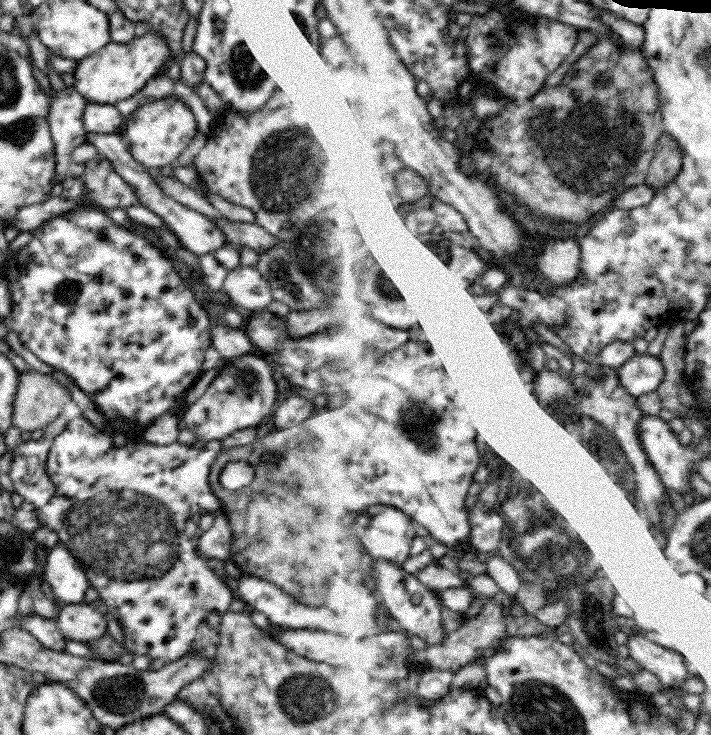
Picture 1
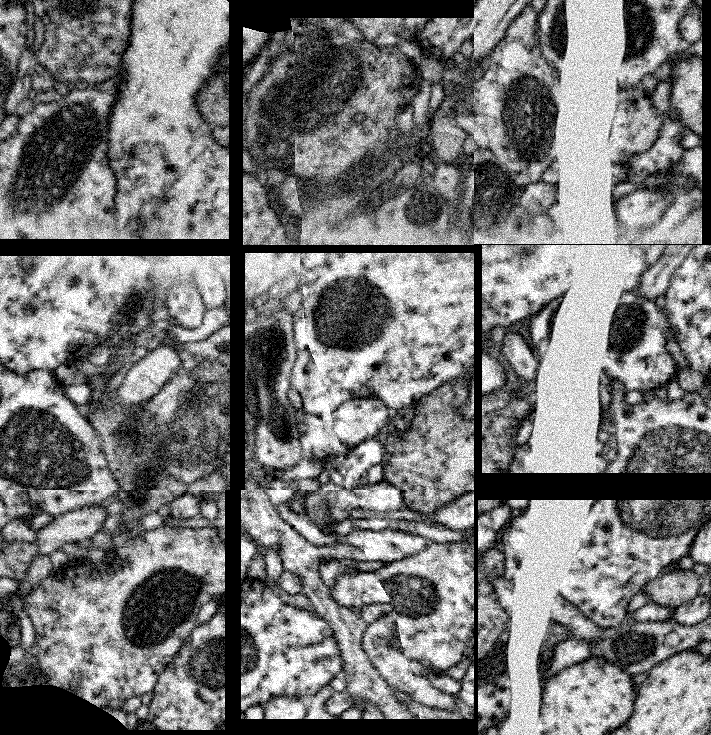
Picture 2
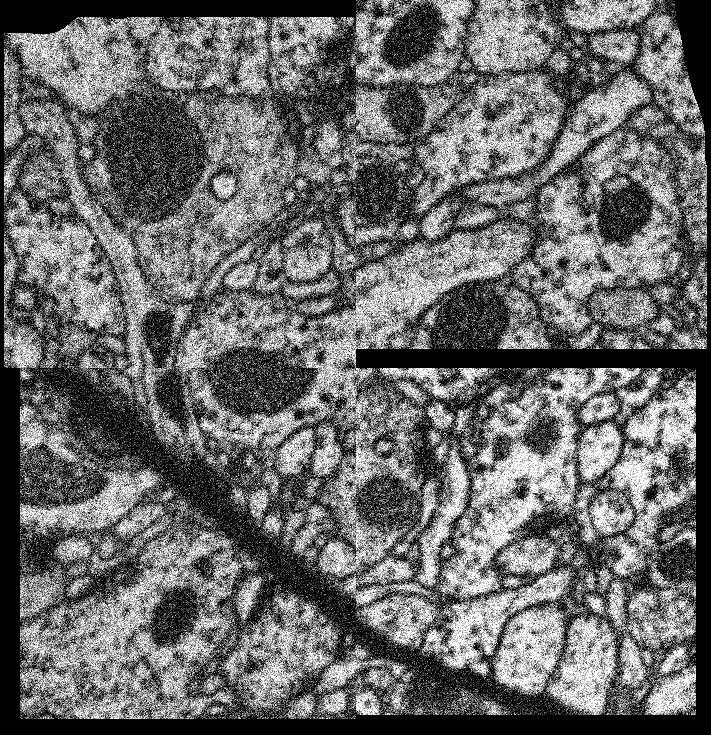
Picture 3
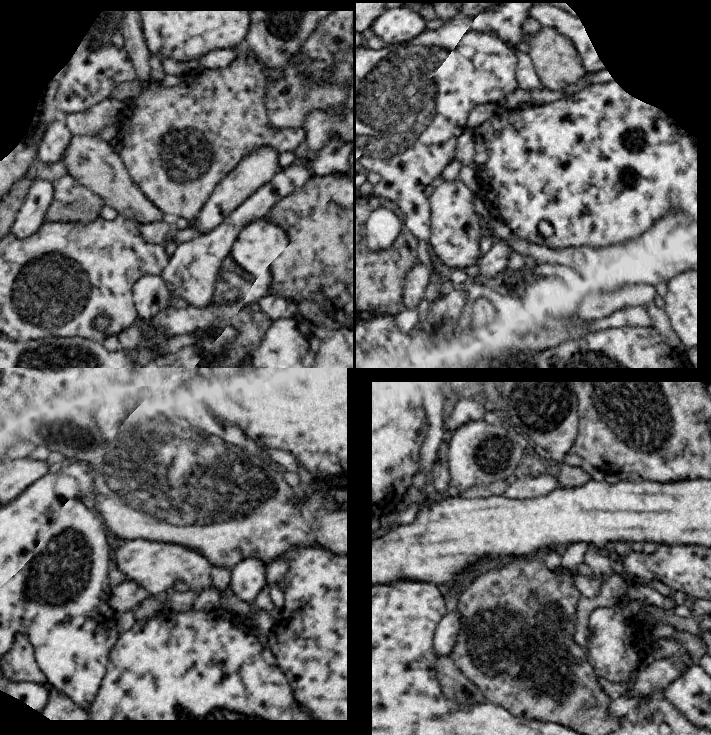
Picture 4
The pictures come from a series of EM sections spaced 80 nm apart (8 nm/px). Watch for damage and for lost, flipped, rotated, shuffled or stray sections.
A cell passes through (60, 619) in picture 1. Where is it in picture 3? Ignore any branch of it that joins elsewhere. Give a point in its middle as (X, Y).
(533, 556)

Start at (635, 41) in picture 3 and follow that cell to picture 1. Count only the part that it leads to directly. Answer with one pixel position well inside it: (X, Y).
(97, 118)

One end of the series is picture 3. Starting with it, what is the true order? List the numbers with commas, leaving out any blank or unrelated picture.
3, 2, 1, 4

